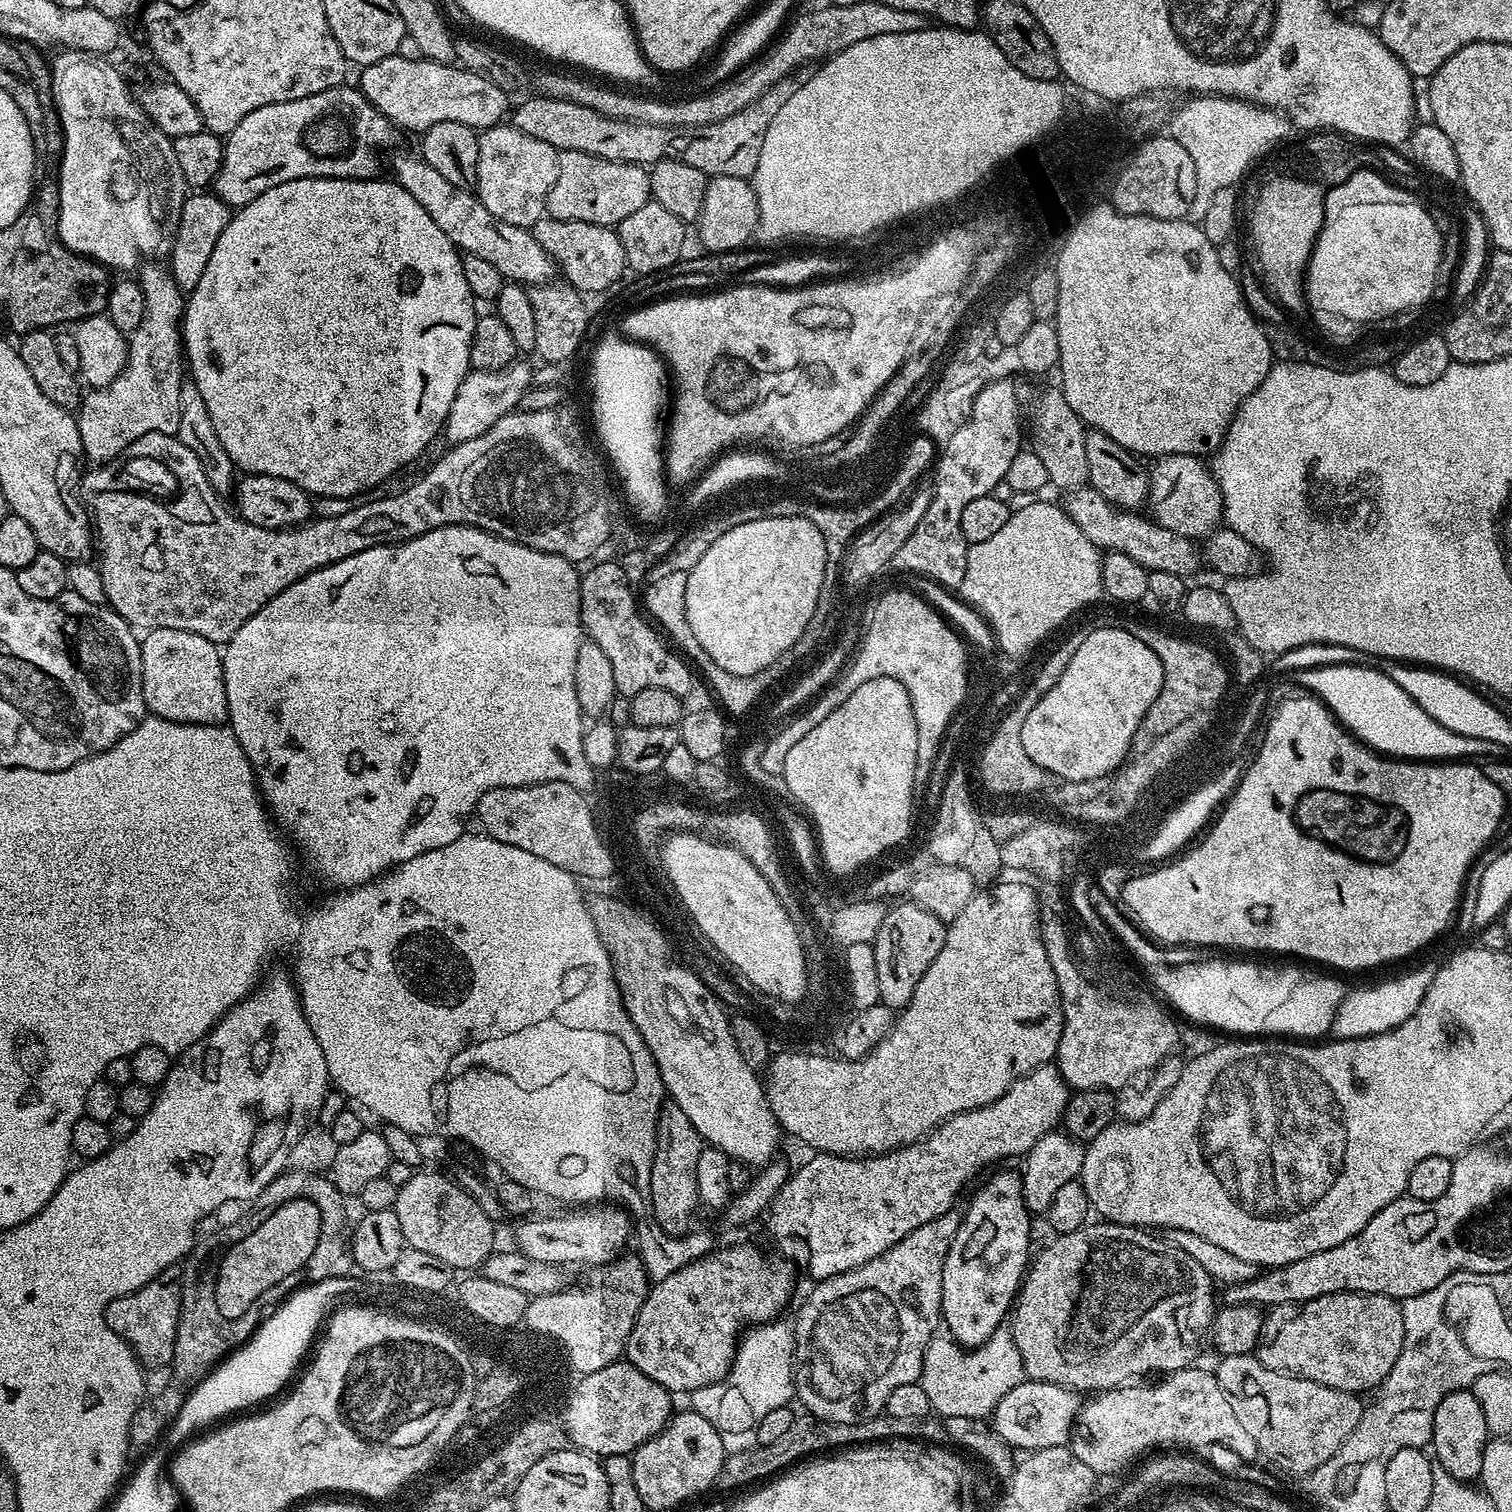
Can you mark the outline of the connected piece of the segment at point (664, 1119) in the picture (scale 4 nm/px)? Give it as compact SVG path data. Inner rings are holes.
M665 1102L660 1106L660 1116L656 1119L656 1149L652 1159L652 1169L648 1172L648 1183L646 1191L652 1195L652 1216L651 1219L668 1236L682 1236L689 1231L688 1223L692 1220L692 1211L700 1204L698 1194L698 1154L705 1148L705 1143L700 1139L698 1130L682 1114L682 1110L677 1104Z

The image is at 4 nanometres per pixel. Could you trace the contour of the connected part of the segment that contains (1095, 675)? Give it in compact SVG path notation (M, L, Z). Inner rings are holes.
M1096 628L1093 632L1085 634L1084 641L1079 641L1076 644L1074 654L1070 658L1066 670L1062 670L1058 682L1054 682L1054 686L1042 697L1038 702L1038 706L1034 706L1030 710L1030 714L1026 714L1026 718L1022 722L1022 746L1026 750L1026 754L1030 754L1032 761L1038 766L1042 766L1042 770L1046 770L1053 778L1059 778L1061 781L1089 780L1090 778L1104 776L1108 772L1116 771L1124 763L1125 757L1128 755L1128 747L1131 746L1131 739L1134 738L1138 726L1145 723L1146 717L1152 711L1152 703L1164 691L1162 662L1158 662L1158 654L1154 654L1154 650L1150 650L1150 646L1146 646L1146 642L1142 642L1136 637L1135 631L1129 630L1127 632L1124 628Z

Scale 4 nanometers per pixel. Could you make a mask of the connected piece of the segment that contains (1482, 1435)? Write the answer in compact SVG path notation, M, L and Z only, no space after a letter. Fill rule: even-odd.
M1461 1390L1446 1394L1436 1403L1436 1409L1432 1412L1432 1439L1430 1448L1436 1451L1435 1463L1444 1468L1448 1475L1456 1480L1465 1482L1475 1481L1475 1476L1479 1477L1484 1472L1484 1449L1489 1447L1490 1433L1486 1426L1486 1417L1482 1415L1482 1406L1478 1406L1478 1398L1470 1390Z

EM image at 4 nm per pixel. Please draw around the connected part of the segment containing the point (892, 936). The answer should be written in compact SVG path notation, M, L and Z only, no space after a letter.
M911 902L897 908L889 907L872 944L874 966L878 966L880 1003L893 1010L904 1009L910 998L914 998L914 990L918 982L922 982L922 974L926 974L926 970L930 970L930 962L938 958L938 950L942 950L947 937L945 921L930 914L930 910L922 910L922 906Z

